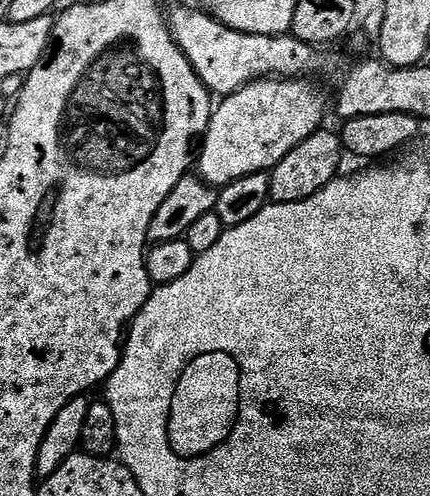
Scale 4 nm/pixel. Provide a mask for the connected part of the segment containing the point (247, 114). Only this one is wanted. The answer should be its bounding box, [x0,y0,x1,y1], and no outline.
[198,77,328,187]

